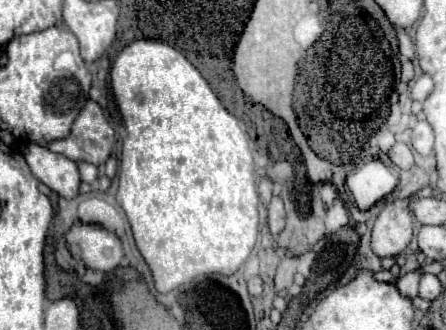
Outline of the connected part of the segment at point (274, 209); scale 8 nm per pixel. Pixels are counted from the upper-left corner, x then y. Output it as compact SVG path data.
M274 196L272 202L268 204L268 226L272 234L278 234L284 228L284 204L280 196Z

